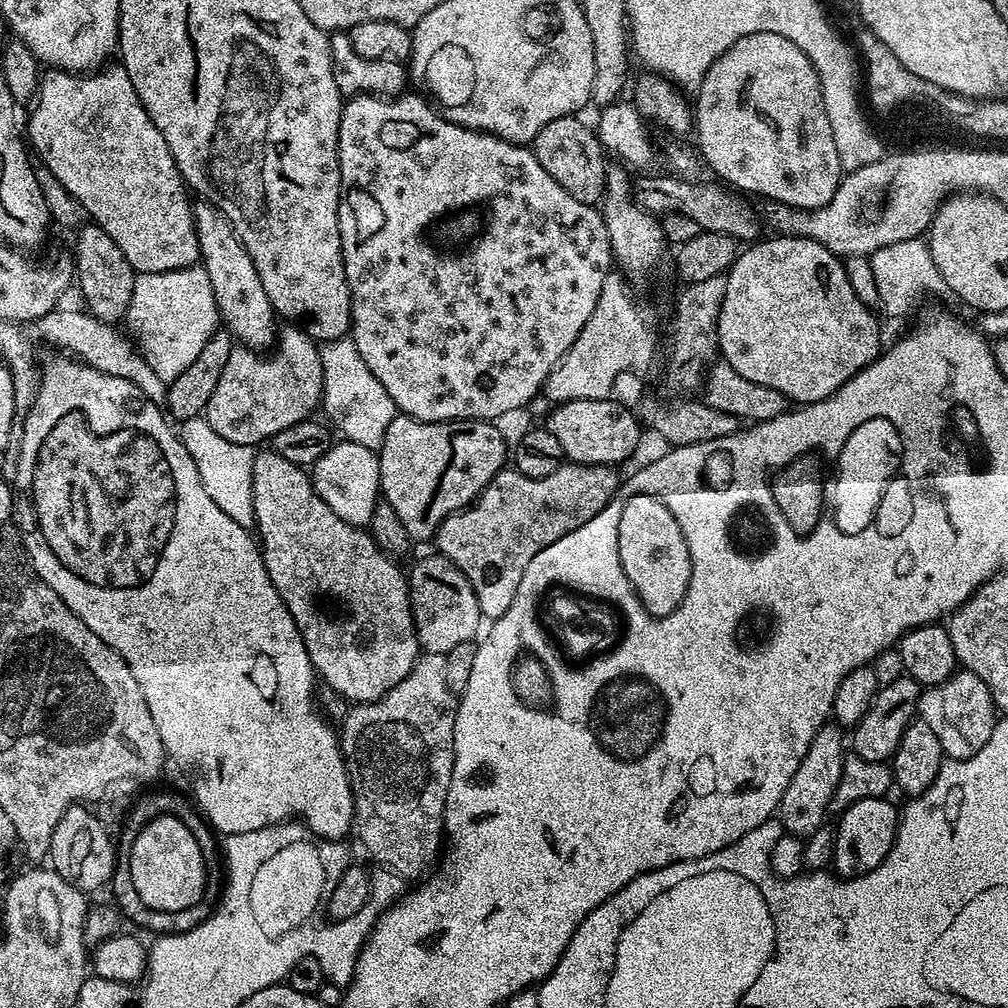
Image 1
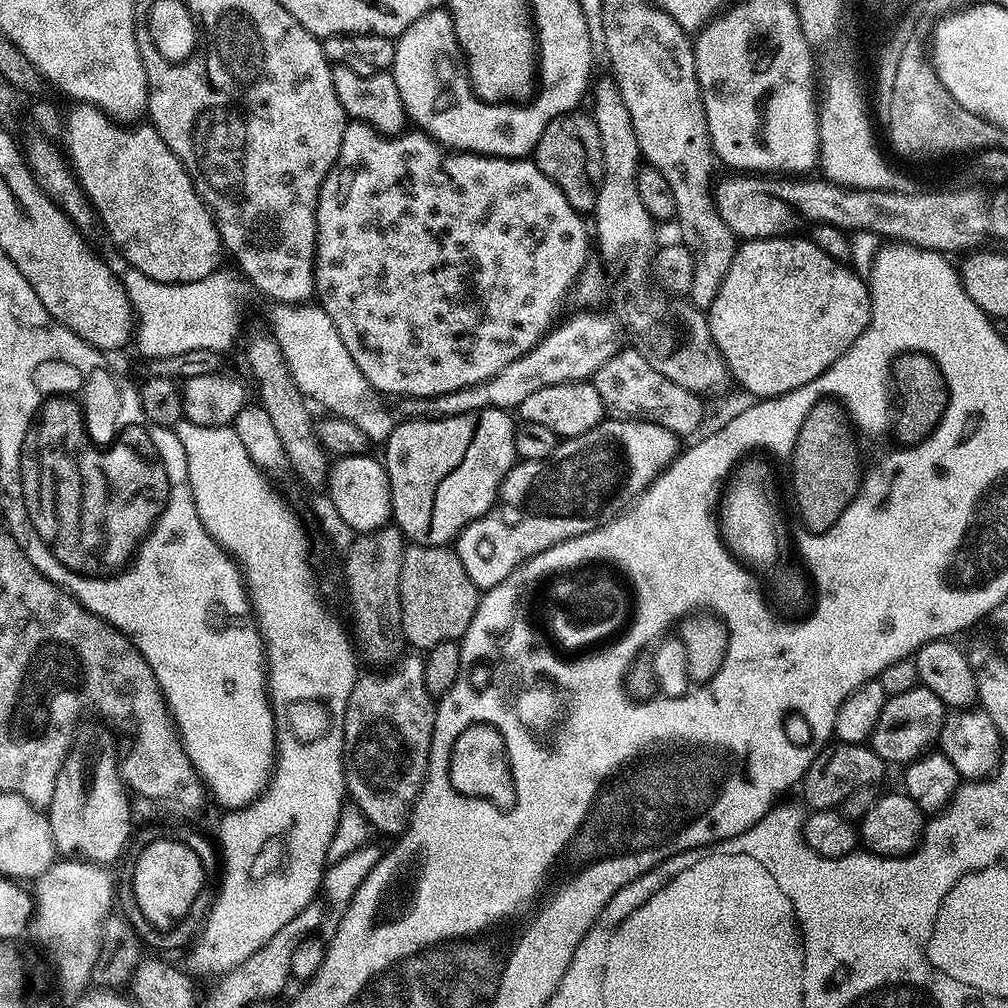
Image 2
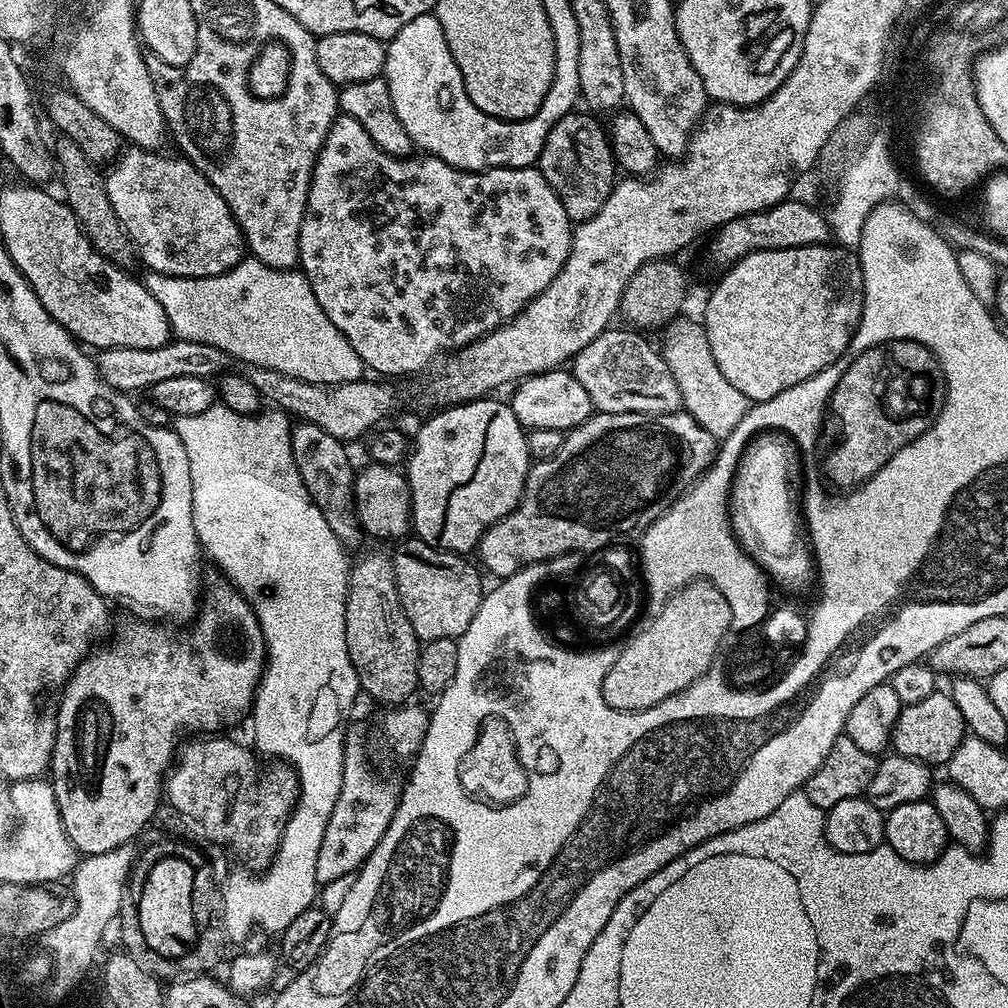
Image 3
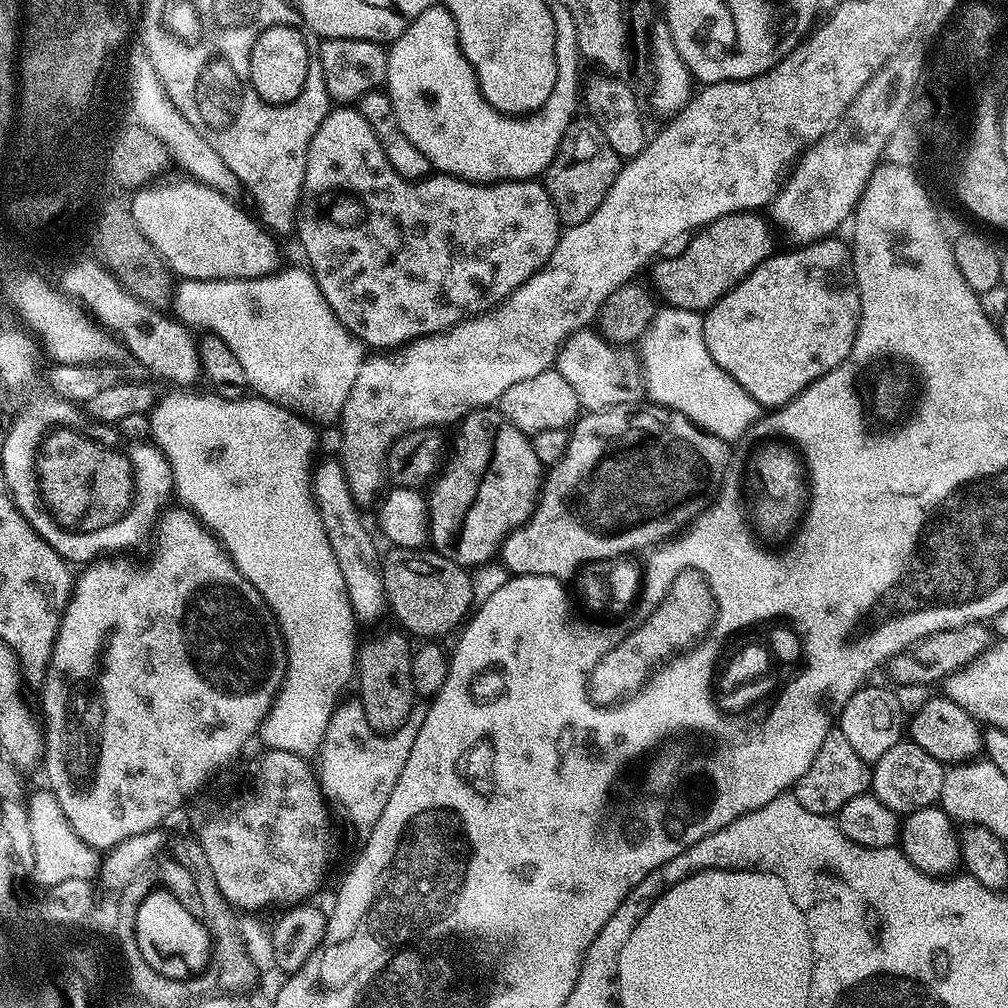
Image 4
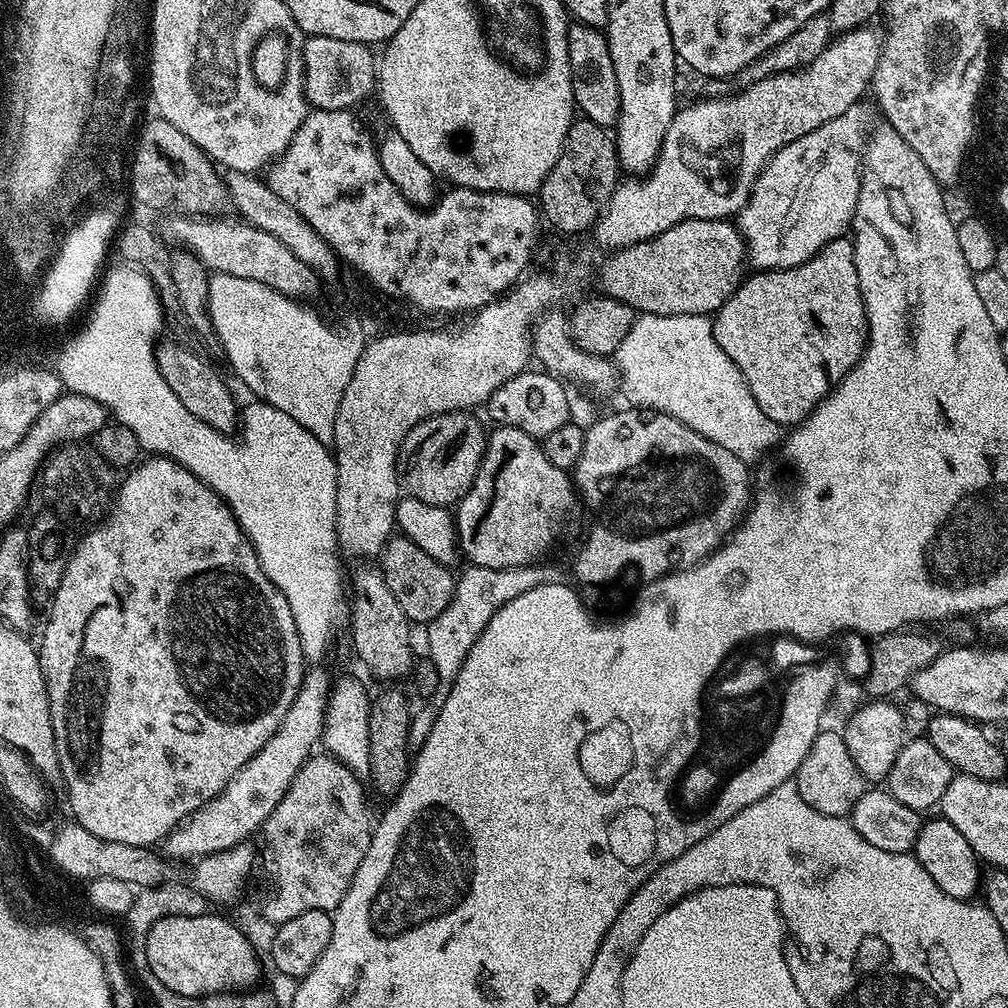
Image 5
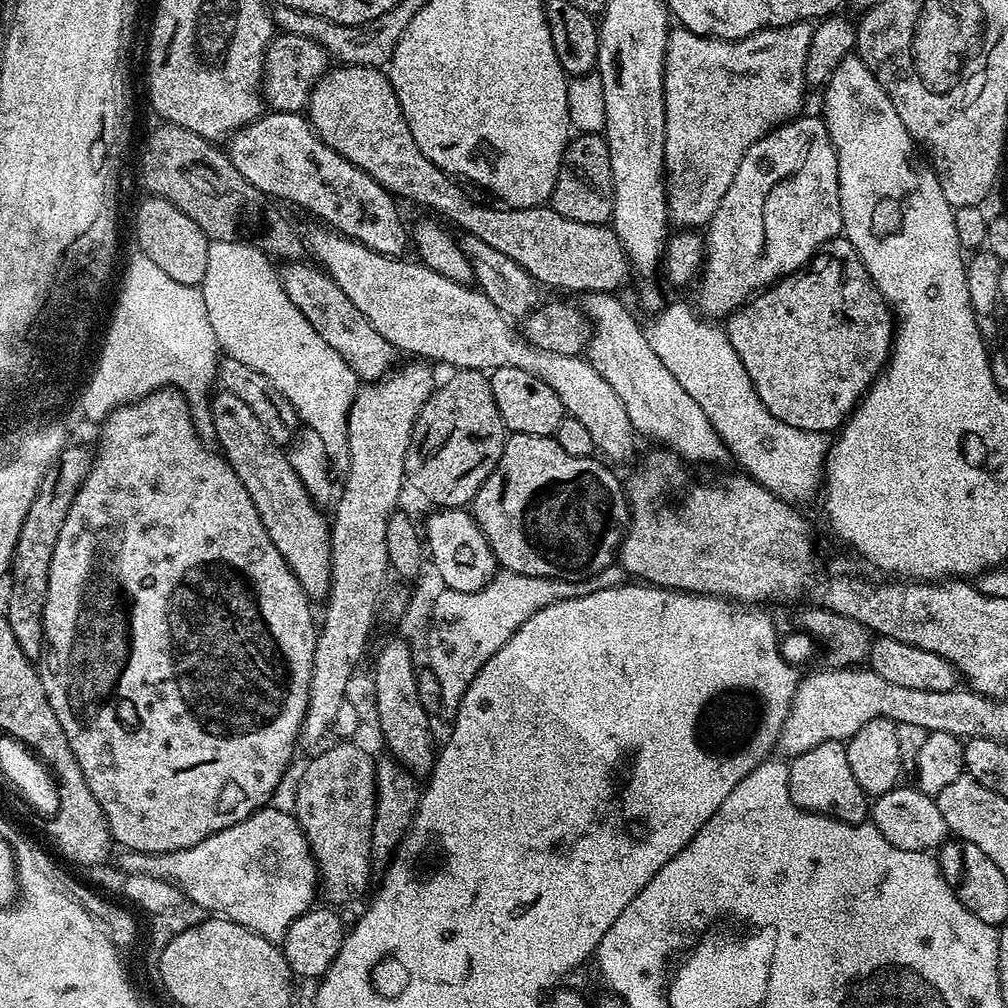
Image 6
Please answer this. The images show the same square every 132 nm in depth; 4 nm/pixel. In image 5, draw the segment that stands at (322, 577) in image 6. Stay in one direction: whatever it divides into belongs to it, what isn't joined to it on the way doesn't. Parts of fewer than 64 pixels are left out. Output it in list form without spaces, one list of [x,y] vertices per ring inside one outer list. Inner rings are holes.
[[[161,343],[156,352],[156,365],[162,378],[166,378],[166,386],[178,394],[178,402],[182,402],[182,406],[186,406],[194,418],[206,422],[206,426],[219,432],[232,434],[237,431],[236,400],[232,397],[227,382],[220,377],[219,370],[210,361],[203,360],[198,353],[191,352],[180,344]]]

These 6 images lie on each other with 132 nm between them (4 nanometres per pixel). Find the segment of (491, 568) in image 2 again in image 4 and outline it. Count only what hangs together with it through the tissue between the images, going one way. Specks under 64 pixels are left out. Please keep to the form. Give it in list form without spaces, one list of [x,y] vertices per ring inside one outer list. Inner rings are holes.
[[[625,406],[588,412],[572,425],[566,454],[543,473],[531,516],[505,536],[500,546],[499,563],[512,576],[546,576],[553,581],[571,581],[585,564],[594,560],[624,558],[635,548],[648,550],[669,539],[668,508],[676,508],[672,520],[680,525],[697,515],[698,508],[688,503],[696,496],[696,484],[708,484],[723,473],[726,467],[725,441],[703,432],[682,413],[671,408],[644,407]]]

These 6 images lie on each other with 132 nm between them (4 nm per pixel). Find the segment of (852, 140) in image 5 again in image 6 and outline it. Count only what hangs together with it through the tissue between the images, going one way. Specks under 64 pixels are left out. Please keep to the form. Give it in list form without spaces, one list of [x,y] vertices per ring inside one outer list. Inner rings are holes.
[[[797,115],[795,118],[773,128],[761,140],[754,142],[754,146],[750,146],[750,150],[746,150],[742,162],[736,167],[736,173],[730,182],[730,190],[726,190],[726,194],[722,194],[722,198],[718,202],[718,210],[714,214],[712,221],[706,226],[706,259],[698,277],[700,289],[696,292],[697,301],[695,300],[699,311],[705,317],[720,318],[716,316],[721,316],[721,318],[727,318],[731,316],[736,309],[743,308],[754,294],[763,292],[765,288],[775,284],[783,276],[789,276],[791,272],[796,272],[799,268],[803,268],[825,244],[837,239],[844,231],[842,206],[840,205],[840,195],[838,194],[838,158],[836,157],[836,151],[830,142],[830,134],[826,130],[823,119],[819,115],[804,115]]]

